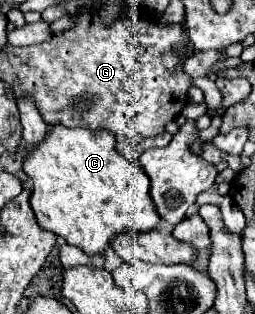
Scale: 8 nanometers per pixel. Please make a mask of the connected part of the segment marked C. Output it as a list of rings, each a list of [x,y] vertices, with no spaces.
[[[53,126],[49,138],[27,154],[23,170],[33,180],[31,206],[39,226],[65,238],[67,244],[81,248],[89,256],[101,256],[111,246],[111,240],[127,230],[151,232],[161,222],[149,196],[149,178],[145,170],[137,162],[131,162],[119,154],[115,150],[115,136],[105,130]]]

